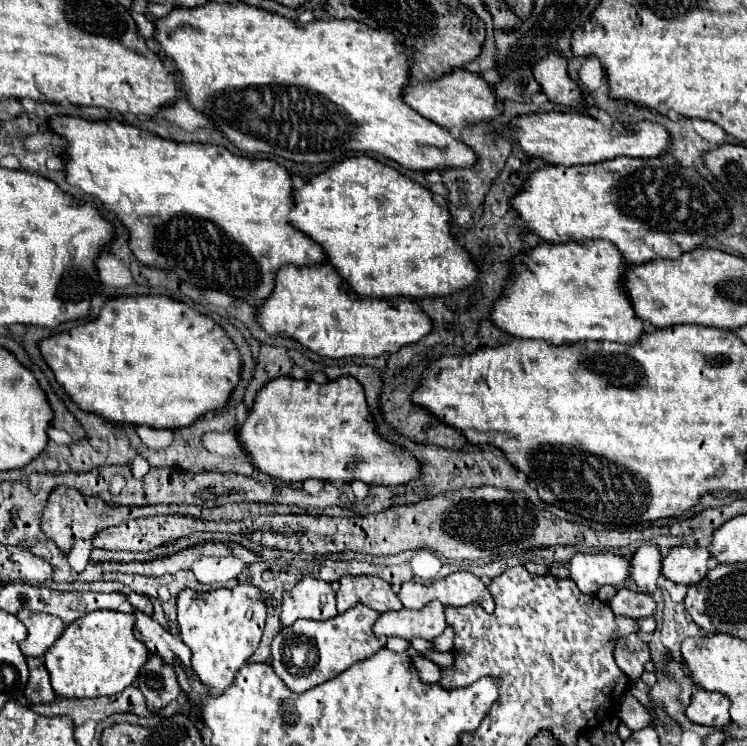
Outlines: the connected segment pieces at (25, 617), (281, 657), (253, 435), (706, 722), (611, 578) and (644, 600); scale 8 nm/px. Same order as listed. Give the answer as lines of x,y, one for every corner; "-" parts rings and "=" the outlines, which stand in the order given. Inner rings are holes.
19,610
17,618
27,626
27,638
21,642
21,652
25,656
43,658
49,646
57,642
65,630
63,620
53,614
=
357,604
347,612
335,616
333,620
297,620
297,624
281,628
277,638
273,638
271,642
271,666
275,674
283,680
287,688
291,688
291,692
297,694
335,678
339,672
347,670
355,662
361,662
385,648
387,638
377,638
371,630
377,616
379,614
373,612
369,606
-
309,642
315,644
315,652
307,650
=
353,376
317,384
313,380
275,378
257,396
239,438
251,462
283,482
319,478
327,482
363,480
397,486
421,476
421,462
405,448
389,442
369,420
361,384
=
697,690
691,698
691,704
687,706
687,716
701,726
723,728
731,722
729,700
719,692
=
575,554
569,572
581,592
597,594
603,584
619,586
629,578
629,560
615,554
=
627,588
617,590
613,600
609,602
615,614
631,616
631,618
641,618
641,616
653,616
655,614
655,602
649,594
645,592
633,592

